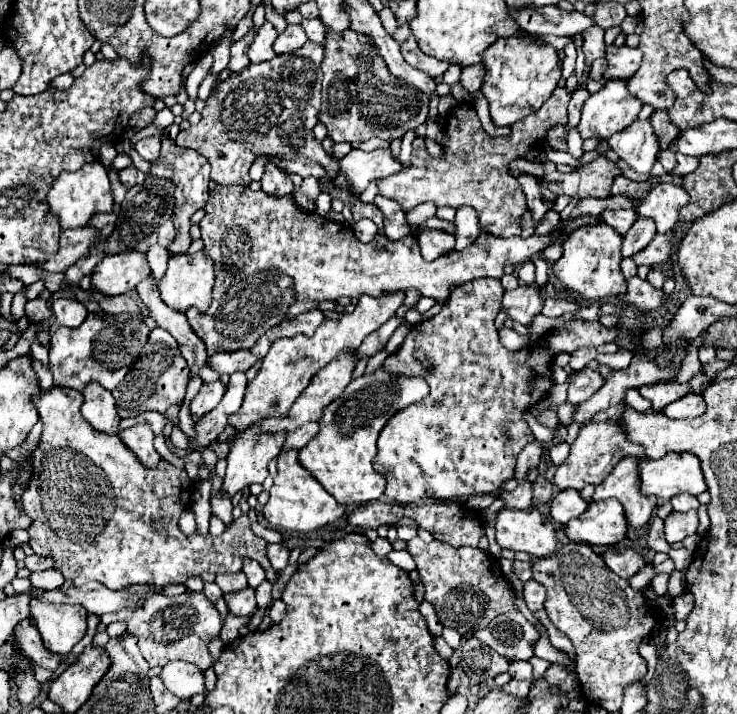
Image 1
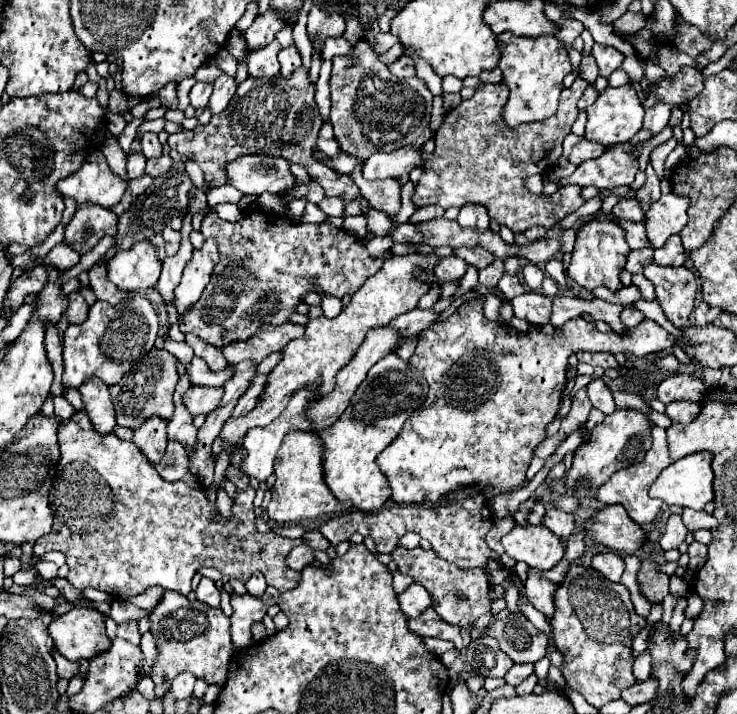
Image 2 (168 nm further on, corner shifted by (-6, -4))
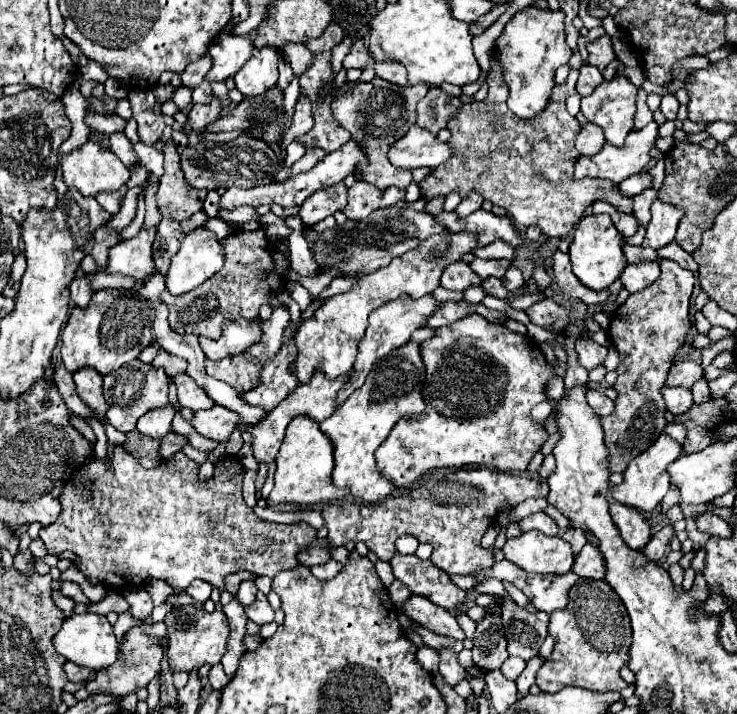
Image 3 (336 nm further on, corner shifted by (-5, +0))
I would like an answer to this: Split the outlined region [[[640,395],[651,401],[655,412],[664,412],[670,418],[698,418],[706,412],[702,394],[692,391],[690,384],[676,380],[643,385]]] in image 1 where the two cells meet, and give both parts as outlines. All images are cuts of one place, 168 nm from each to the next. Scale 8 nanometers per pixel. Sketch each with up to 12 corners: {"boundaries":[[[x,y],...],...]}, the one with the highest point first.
{"boundaries":[[[676,380],[643,385],[640,395],[655,412],[692,392]],[[692,391],[666,405],[670,418],[698,418],[706,412],[702,394]]]}

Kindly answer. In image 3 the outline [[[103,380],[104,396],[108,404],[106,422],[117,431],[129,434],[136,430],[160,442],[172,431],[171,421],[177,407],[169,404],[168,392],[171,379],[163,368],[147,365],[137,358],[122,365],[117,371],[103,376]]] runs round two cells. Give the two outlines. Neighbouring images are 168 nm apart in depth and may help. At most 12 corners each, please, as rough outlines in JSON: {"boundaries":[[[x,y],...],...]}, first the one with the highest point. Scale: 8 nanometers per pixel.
{"boundaries":[[[139,358],[103,376],[106,422],[125,434],[170,405],[171,379]],[[177,407],[152,409],[136,431],[161,442],[172,431]]]}

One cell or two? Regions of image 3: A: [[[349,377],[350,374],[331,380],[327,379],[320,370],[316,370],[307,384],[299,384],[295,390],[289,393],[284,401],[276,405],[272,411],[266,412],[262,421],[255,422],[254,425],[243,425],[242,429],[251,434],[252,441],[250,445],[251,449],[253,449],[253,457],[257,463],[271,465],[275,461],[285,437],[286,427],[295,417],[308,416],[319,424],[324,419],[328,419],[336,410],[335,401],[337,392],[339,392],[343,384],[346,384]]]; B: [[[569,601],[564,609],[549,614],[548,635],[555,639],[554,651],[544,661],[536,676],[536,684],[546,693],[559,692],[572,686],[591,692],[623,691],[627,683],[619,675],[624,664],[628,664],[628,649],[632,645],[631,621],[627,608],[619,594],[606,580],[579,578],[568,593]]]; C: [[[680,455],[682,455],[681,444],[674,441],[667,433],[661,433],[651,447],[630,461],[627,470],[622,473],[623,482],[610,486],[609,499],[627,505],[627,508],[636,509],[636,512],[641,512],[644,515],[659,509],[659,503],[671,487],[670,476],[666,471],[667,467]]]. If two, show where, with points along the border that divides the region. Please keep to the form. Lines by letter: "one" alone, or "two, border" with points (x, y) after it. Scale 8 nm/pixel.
A: one
B: one
C: one

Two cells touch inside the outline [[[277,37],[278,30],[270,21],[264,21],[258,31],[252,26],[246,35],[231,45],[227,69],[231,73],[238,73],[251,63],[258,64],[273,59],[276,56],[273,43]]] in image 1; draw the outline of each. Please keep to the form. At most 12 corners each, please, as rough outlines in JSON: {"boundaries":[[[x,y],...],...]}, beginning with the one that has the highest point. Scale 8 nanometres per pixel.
{"boundaries":[[[270,23],[255,33],[248,57],[263,63],[276,56],[273,43],[278,30]],[[257,30],[246,35],[231,45],[227,69],[238,73],[251,64],[248,50]]]}

